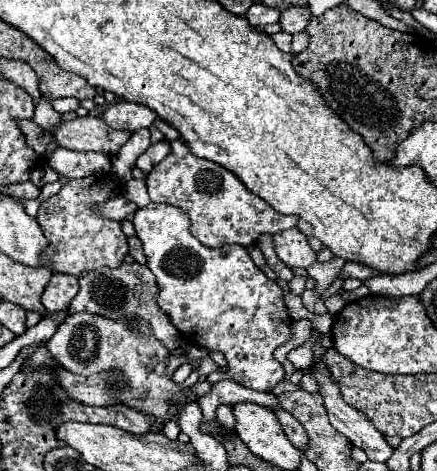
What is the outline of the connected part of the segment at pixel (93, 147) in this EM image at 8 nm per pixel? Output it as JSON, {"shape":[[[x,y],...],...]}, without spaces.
{"shape":[[[85,115],[69,123],[59,123],[49,131],[59,147],[73,151],[99,151],[105,155],[115,155],[121,145],[131,137],[127,131],[111,129],[101,117]]]}

